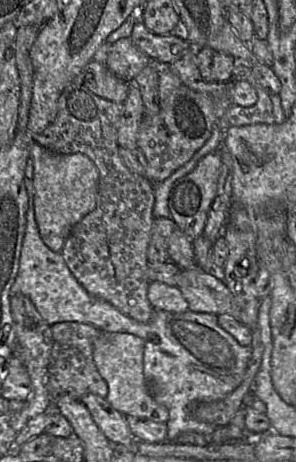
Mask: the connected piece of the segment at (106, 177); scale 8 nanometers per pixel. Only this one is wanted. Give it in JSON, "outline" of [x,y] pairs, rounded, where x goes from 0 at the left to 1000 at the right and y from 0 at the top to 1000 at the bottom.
{"outline":[[[236,180],[199,210],[189,258],[149,284],[115,294],[115,305],[182,331],[291,335],[328,361],[334,390],[324,450],[243,494],[203,548],[240,593],[280,617],[284,628],[318,632],[432,686],[497,699],[520,680],[520,667],[497,643],[507,608],[493,591],[503,578],[497,541],[524,474],[524,398],[493,381],[446,374],[412,348],[395,290],[416,242],[416,223],[358,216],[284,184]]]}

